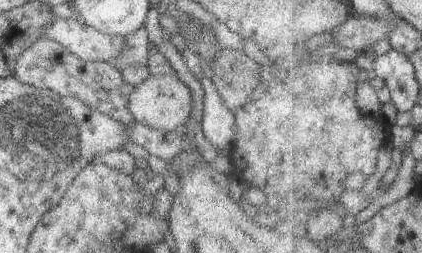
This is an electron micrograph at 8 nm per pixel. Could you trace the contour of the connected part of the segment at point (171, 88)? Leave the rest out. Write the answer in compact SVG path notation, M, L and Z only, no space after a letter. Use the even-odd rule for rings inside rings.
M150 75L147 81L134 88L129 96L128 110L140 124L173 132L182 129L189 120L192 102L191 90L176 75Z

